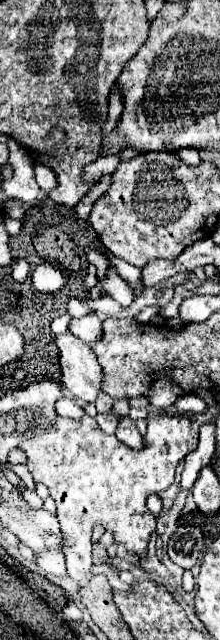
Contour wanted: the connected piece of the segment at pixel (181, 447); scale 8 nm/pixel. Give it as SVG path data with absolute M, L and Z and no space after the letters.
M161 412L149 414L145 448L133 450L119 442L115 436L107 436L99 430L95 418L83 416L81 420L71 418L57 418L53 426L49 426L41 436L23 440L19 448L27 456L27 468L35 480L35 484L45 484L49 488L51 498L57 506L57 518L61 530L65 534L65 554L71 556L71 548L83 548L85 542L91 538L91 530L95 524L101 524L105 530L111 530L115 542L125 544L127 550L135 556L143 556L147 552L149 536L155 532L155 516L147 510L147 496L159 494L161 490L173 484L173 474L177 464L197 448L197 422L189 416L171 416Z

